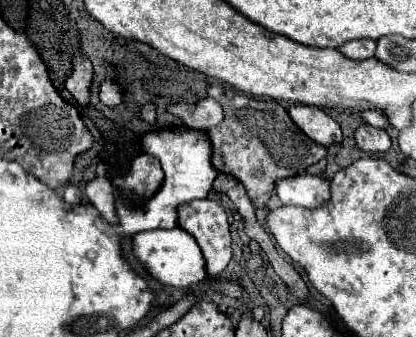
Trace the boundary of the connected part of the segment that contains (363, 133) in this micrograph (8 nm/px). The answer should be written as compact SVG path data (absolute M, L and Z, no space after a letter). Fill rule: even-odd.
M362 124L356 130L356 144L358 144L358 148L362 148L366 152L386 152L386 150L390 150L392 140L386 134L386 130L374 128L370 124Z

